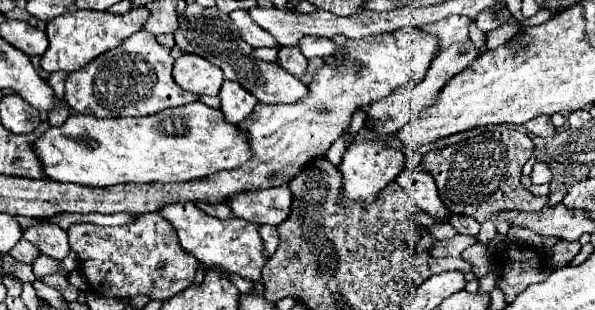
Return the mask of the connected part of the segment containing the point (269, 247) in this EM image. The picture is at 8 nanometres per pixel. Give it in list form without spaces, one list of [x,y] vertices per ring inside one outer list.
[[[260,226],[258,228],[258,232],[260,232],[260,236],[262,236],[262,254],[266,256],[266,258],[270,258],[274,252],[276,252],[276,248],[278,248],[278,232],[276,232],[276,226]]]

